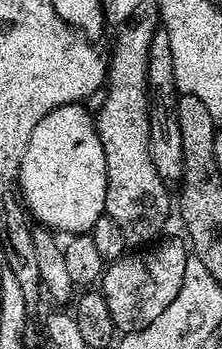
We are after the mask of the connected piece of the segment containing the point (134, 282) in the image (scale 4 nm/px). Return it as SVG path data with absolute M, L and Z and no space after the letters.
M162 243L132 250L106 264L101 276L101 290L116 332L130 333L153 325L153 321L169 309L173 297L177 297L181 281L185 281L185 261L189 251L184 244L182 247L179 243Z

